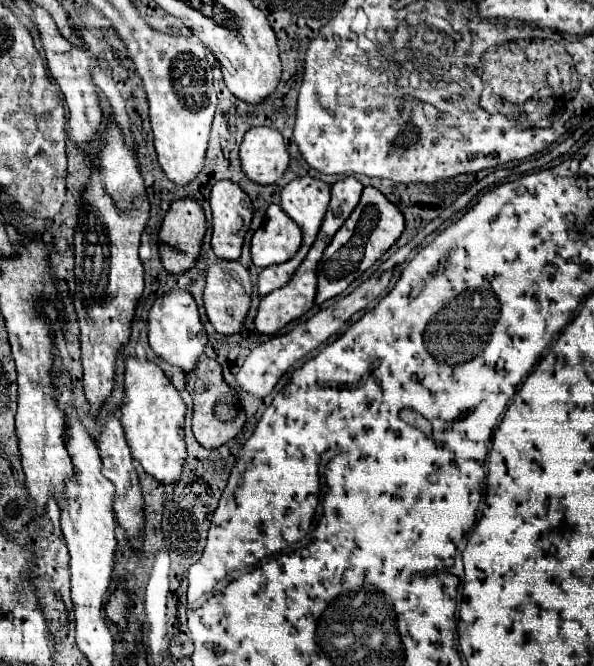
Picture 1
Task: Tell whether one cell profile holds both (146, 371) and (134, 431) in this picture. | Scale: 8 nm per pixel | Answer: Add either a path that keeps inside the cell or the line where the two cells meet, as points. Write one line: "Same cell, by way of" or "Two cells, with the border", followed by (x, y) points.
Same cell, by way of (134, 425)

